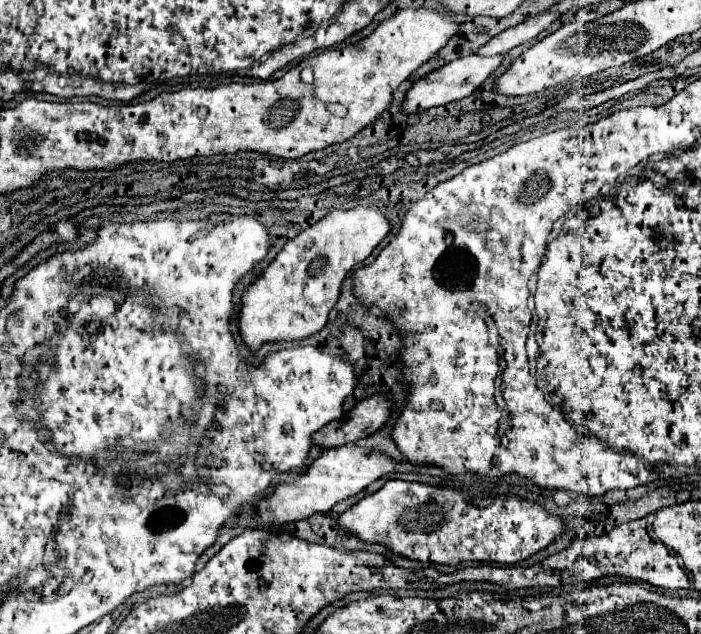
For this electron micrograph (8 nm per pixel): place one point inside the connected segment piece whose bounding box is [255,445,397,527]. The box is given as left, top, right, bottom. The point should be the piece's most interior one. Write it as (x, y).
(339, 473)

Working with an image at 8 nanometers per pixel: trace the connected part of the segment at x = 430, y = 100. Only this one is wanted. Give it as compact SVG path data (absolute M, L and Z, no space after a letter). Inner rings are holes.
M469 55L469 57L461 57L461 59L455 59L451 63L445 63L443 67L431 71L429 75L417 79L405 93L405 99L401 103L401 111L405 115L411 115L415 111L425 111L425 109L431 109L431 107L437 107L437 105L447 105L451 101L457 101L457 99L463 99L467 95L471 95L473 91L477 91L481 87L481 83L501 65L503 61L503 55L497 55L497 57L481 57L481 55Z

